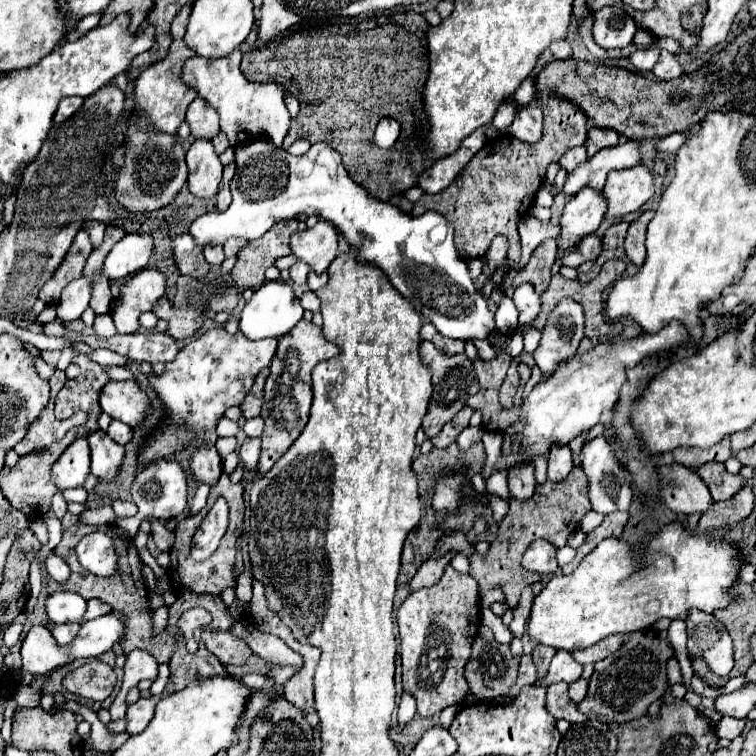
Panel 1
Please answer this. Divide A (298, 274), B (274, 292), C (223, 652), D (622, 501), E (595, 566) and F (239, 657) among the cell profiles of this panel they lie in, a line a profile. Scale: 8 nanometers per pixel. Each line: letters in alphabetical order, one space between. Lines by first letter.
A
B
C F
D
E

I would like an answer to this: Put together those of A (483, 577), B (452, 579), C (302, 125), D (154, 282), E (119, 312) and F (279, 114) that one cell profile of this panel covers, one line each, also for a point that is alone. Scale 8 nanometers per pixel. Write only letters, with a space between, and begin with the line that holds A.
A
B
C
D E
F

